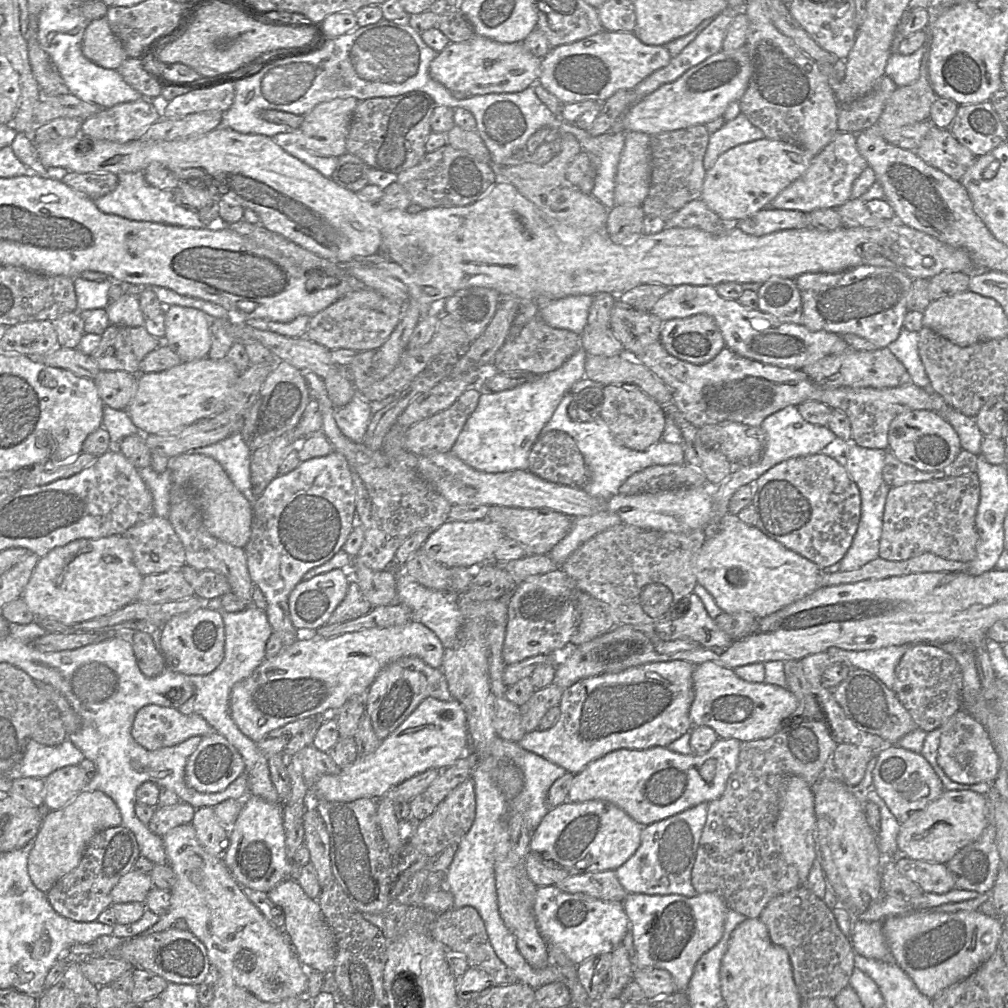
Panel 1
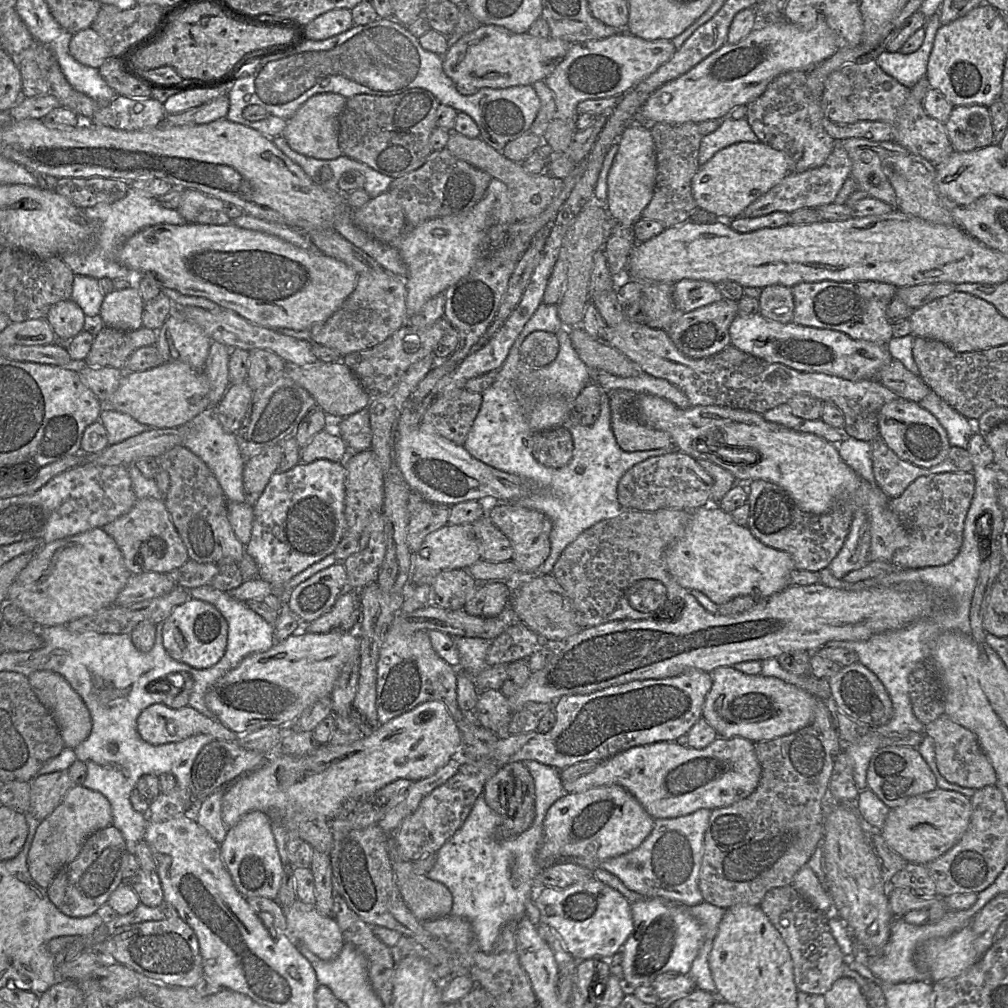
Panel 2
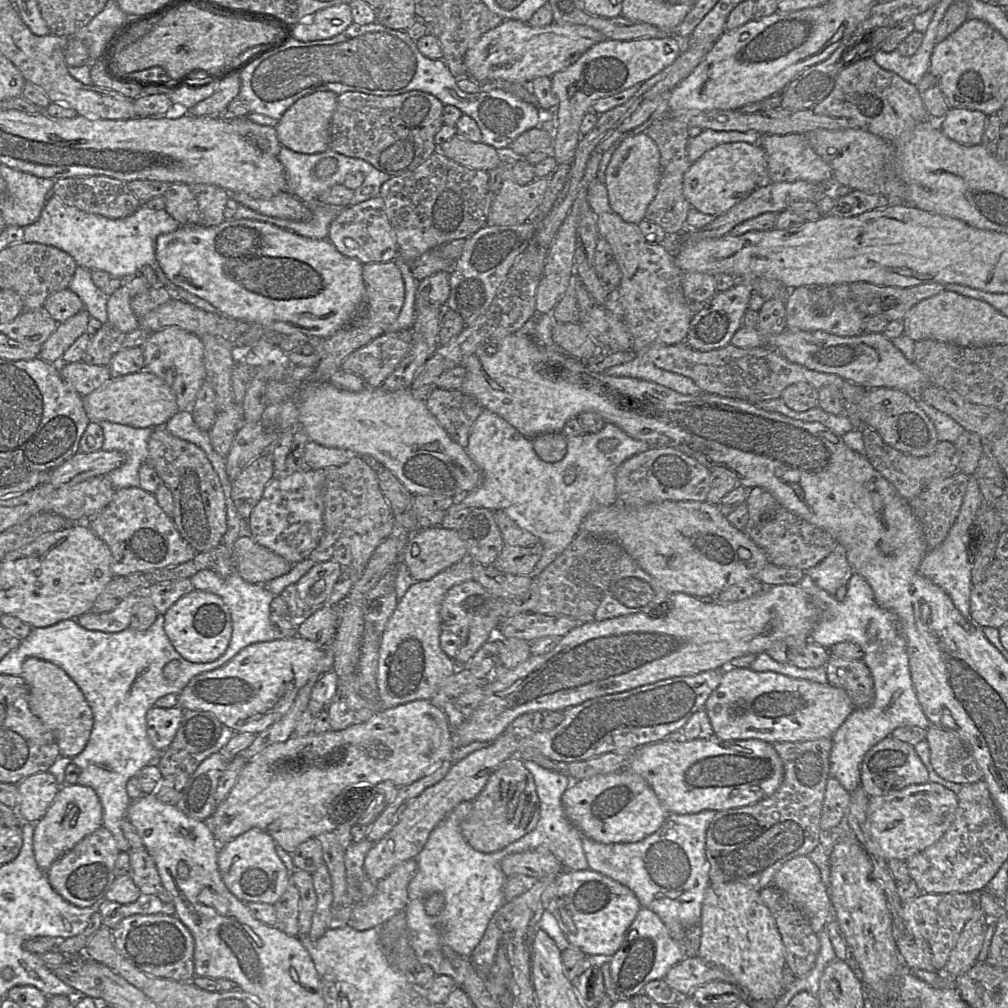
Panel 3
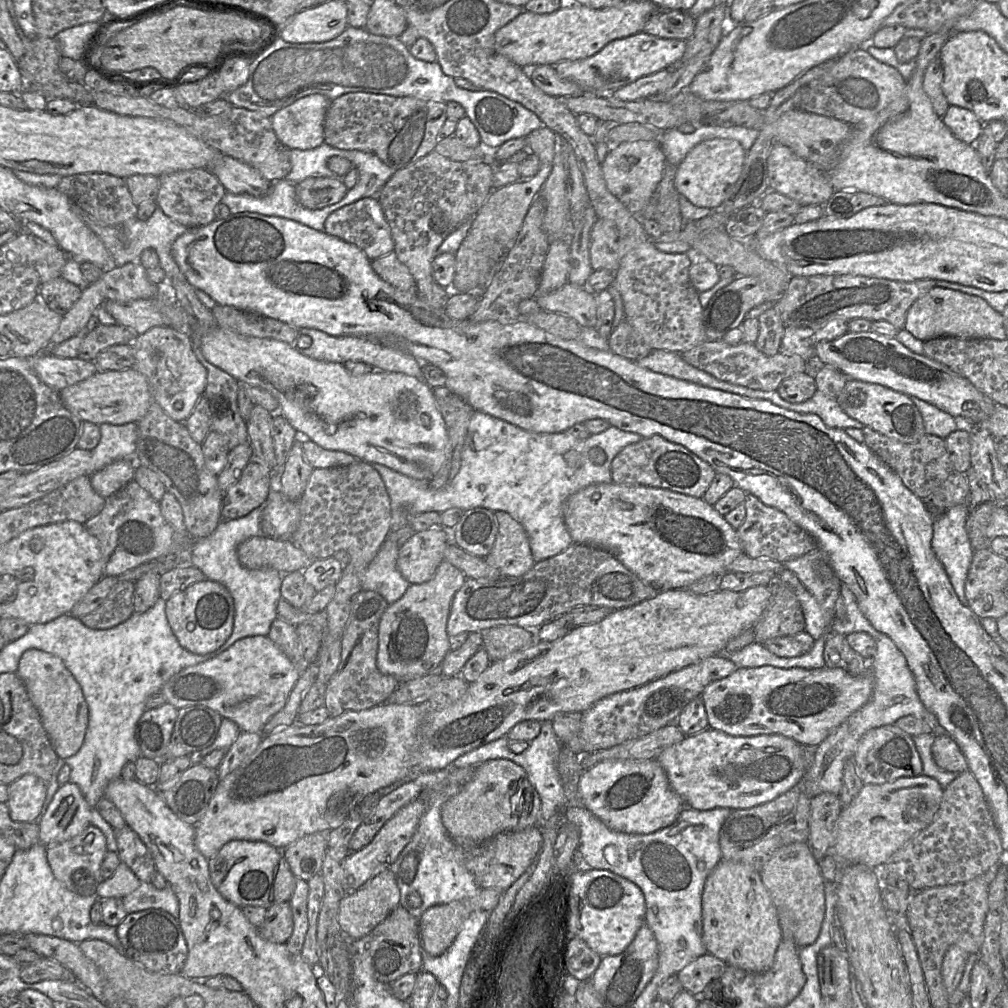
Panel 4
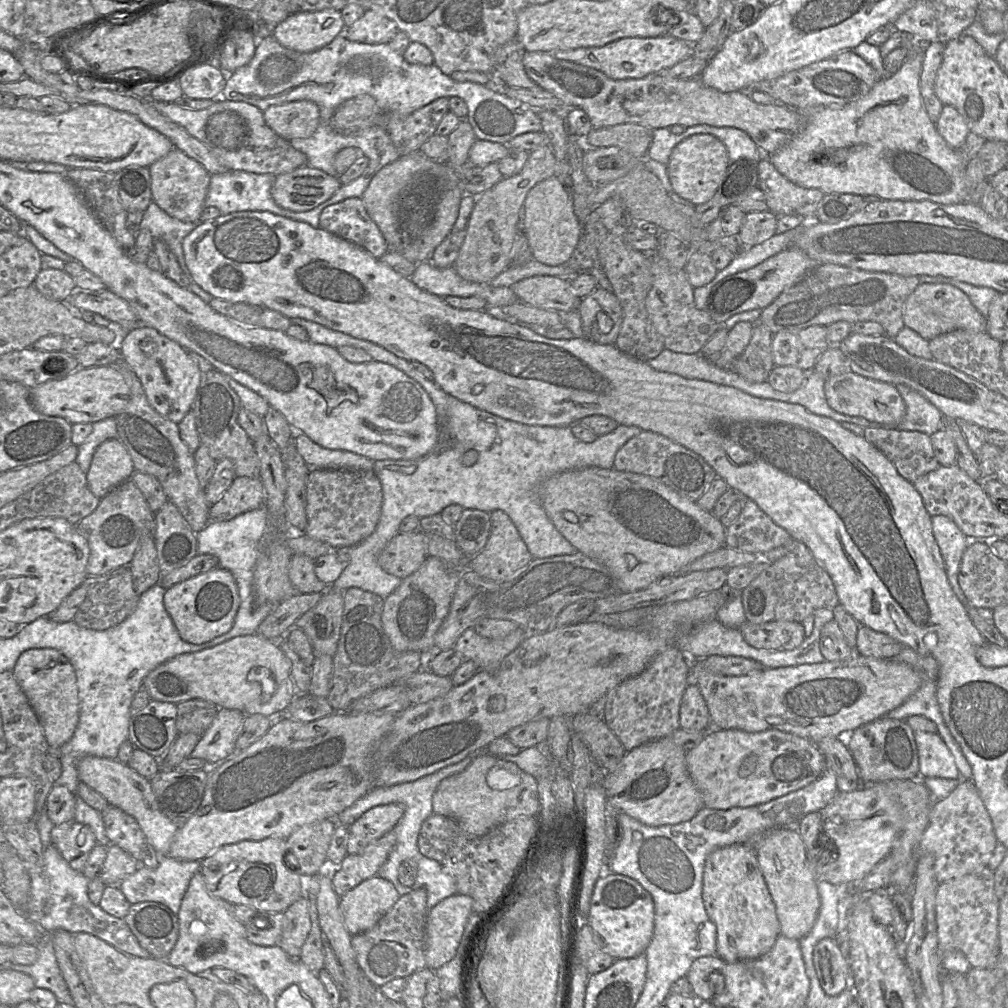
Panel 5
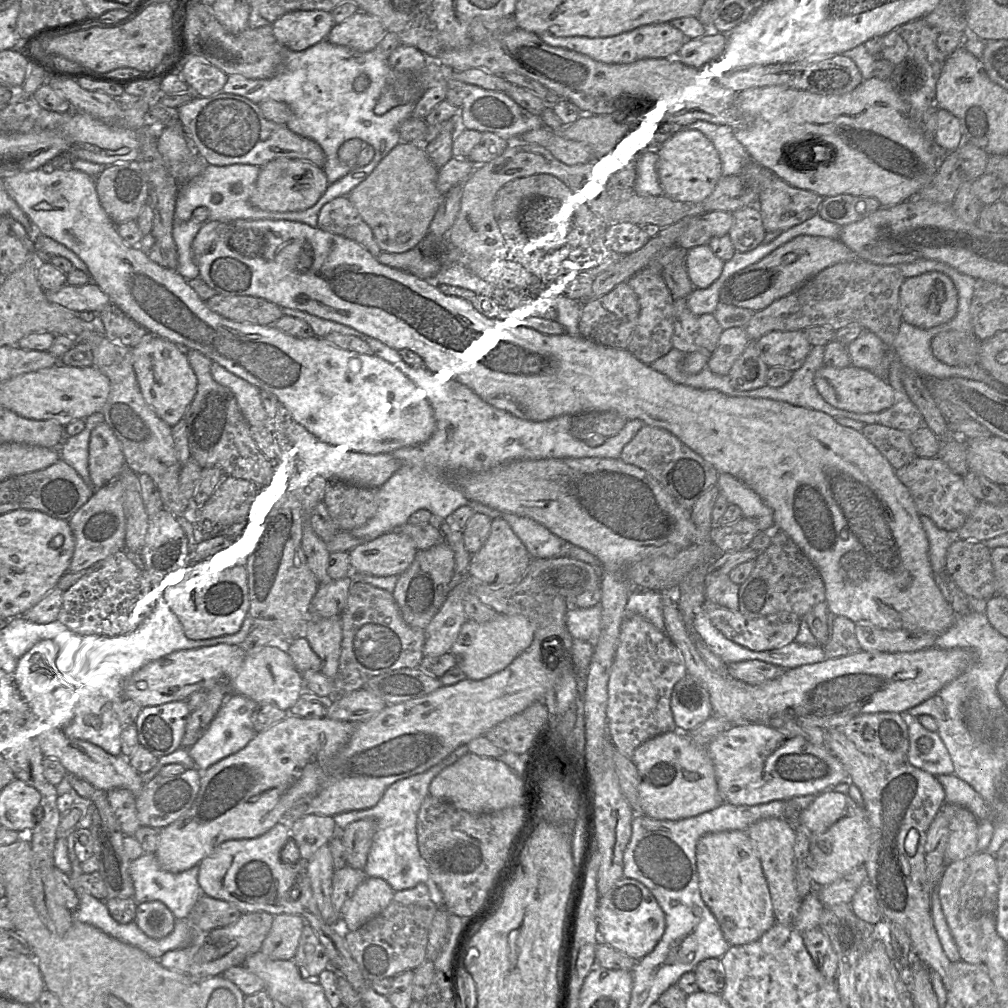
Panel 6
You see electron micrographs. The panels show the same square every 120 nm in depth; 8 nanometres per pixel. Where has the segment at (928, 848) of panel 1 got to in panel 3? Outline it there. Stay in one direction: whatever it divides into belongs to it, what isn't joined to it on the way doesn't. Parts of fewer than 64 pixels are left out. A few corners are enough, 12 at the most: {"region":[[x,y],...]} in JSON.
{"region":[[910,785],[869,798],[885,860],[907,860],[953,822],[957,794]]}

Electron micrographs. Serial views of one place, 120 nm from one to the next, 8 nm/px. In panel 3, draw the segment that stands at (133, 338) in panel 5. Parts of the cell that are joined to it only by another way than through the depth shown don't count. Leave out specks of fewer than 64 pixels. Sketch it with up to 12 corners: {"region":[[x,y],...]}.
{"region":[[177,326],[151,333],[145,370],[191,409],[206,378],[200,337]]}

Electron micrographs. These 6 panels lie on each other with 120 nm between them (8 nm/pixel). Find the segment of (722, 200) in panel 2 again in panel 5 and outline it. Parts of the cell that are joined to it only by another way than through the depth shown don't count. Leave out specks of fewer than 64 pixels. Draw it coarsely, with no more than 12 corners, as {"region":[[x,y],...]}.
{"region":[[710,134],[673,148],[673,191],[697,206],[713,197],[730,164]]}

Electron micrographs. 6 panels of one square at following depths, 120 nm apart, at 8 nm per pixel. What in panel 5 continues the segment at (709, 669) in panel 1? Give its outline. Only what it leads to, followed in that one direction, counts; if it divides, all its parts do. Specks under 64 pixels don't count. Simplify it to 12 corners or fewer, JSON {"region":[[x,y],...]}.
{"region":[[845,661],[716,675],[714,728],[811,742],[903,704],[909,664]]}

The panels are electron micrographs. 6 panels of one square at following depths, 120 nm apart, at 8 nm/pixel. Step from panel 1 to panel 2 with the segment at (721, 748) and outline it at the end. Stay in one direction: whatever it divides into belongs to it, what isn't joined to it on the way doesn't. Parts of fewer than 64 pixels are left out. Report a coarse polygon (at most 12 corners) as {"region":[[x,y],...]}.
{"region":[[754,743],[636,746],[563,782],[621,786],[657,820],[752,794]]}

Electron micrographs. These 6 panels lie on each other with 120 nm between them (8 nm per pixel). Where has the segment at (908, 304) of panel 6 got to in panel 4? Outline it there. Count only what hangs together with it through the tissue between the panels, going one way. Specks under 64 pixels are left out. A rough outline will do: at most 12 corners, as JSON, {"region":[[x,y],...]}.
{"region":[[941,287],[911,305],[903,328],[943,336],[1007,339],[984,299]]}

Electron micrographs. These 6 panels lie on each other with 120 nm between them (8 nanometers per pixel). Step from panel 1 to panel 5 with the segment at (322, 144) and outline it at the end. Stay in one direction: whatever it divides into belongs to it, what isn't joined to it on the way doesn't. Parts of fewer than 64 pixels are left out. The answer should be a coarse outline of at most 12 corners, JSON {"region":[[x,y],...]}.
{"region":[[308,100],[272,105],[263,116],[288,141],[312,136],[320,121]]}

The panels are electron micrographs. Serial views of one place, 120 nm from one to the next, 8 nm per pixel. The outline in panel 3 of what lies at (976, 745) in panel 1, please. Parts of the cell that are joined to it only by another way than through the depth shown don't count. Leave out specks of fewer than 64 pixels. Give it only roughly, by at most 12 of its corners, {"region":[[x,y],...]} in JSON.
{"region":[[931,725],[925,740],[941,778],[983,779],[958,735]]}

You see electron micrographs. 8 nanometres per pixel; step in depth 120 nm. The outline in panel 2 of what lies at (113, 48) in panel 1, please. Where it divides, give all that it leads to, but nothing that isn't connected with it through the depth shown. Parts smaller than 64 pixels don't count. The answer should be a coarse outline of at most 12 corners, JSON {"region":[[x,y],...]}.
{"region":[[92,27],[73,35],[69,51],[97,69],[112,56]]}

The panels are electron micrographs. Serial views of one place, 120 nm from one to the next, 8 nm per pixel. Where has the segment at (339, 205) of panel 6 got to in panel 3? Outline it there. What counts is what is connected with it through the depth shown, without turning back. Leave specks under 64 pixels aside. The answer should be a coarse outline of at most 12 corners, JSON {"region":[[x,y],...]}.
{"region":[[379,196],[345,207],[327,239],[362,264],[389,262],[396,236]]}

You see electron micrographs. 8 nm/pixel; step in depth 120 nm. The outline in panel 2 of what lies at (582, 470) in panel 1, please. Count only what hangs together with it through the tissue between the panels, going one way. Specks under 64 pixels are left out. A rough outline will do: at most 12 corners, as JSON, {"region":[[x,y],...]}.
{"region":[[563,426],[535,432],[532,455],[548,468],[573,455]]}

